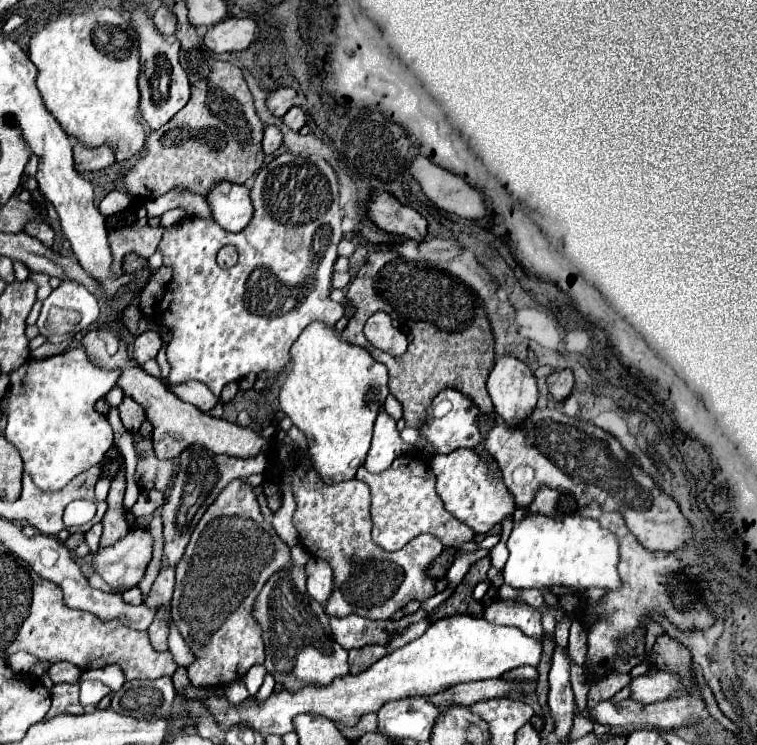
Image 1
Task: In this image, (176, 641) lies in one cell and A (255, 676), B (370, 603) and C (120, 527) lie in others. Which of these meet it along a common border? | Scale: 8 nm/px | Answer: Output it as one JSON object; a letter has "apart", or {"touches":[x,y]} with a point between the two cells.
{"A":"apart","B":"apart","C":"apart"}

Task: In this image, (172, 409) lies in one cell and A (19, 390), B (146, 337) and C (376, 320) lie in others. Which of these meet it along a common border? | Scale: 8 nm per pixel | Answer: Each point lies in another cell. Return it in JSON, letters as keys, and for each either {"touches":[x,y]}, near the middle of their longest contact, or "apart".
{"A":{"touches":[100,365]},"B":{"touches":[135,362]},"C":"apart"}

